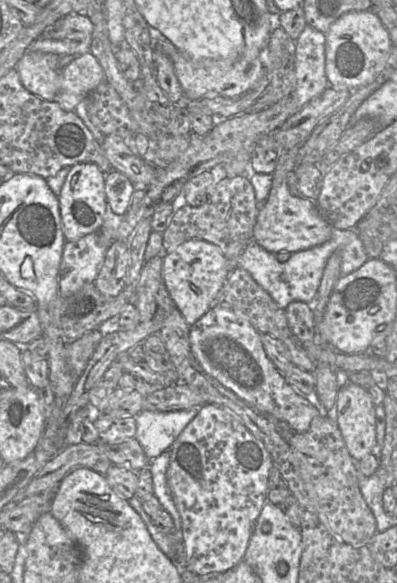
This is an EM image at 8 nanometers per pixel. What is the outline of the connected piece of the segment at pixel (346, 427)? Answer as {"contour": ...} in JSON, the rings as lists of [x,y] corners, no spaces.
{"contour":[[[348,382],[338,390],[336,423],[350,456],[357,462],[376,451],[375,408],[368,389]]]}

